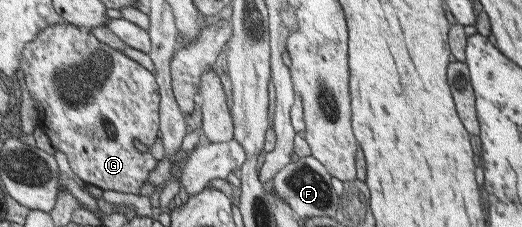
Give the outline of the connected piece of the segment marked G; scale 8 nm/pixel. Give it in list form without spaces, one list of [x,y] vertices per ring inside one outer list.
[[[66,21],[63,24],[54,24],[46,28],[33,42],[29,42],[24,50],[22,58],[21,71],[25,72],[25,80],[29,87],[33,98],[38,102],[38,109],[40,110],[40,126],[43,127],[45,134],[51,139],[51,144],[55,150],[63,153],[68,158],[70,168],[74,171],[83,182],[92,184],[103,191],[119,191],[127,194],[141,194],[143,184],[147,182],[153,171],[157,169],[157,160],[153,154],[149,154],[147,148],[155,144],[160,139],[161,133],[161,119],[160,119],[160,104],[162,96],[160,93],[160,86],[157,82],[156,76],[148,68],[145,68],[140,62],[129,58],[128,55],[122,51],[116,50],[113,47],[101,42],[91,30],[81,28],[75,24]]]

